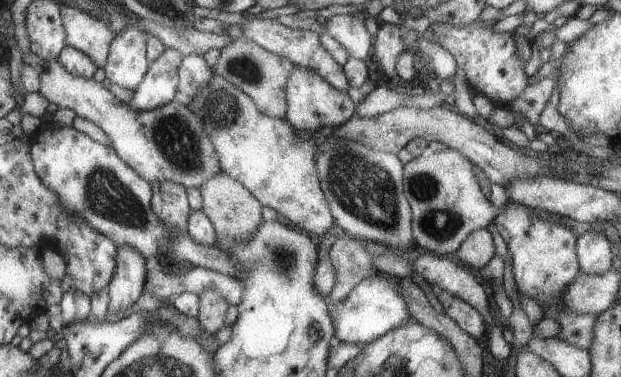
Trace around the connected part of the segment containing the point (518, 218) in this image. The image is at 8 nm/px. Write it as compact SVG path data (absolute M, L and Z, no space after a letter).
M508 202L491 222L494 222L510 253L518 293L536 302L542 310L542 319L552 318L558 323L560 330L555 336L558 340L564 340L574 348L588 350L594 338L596 314L578 314L562 308L562 292L565 292L566 286L572 283L580 270L576 259L577 238L571 228L556 224L550 219L551 215L552 213L543 219L535 214L528 214L523 205Z

